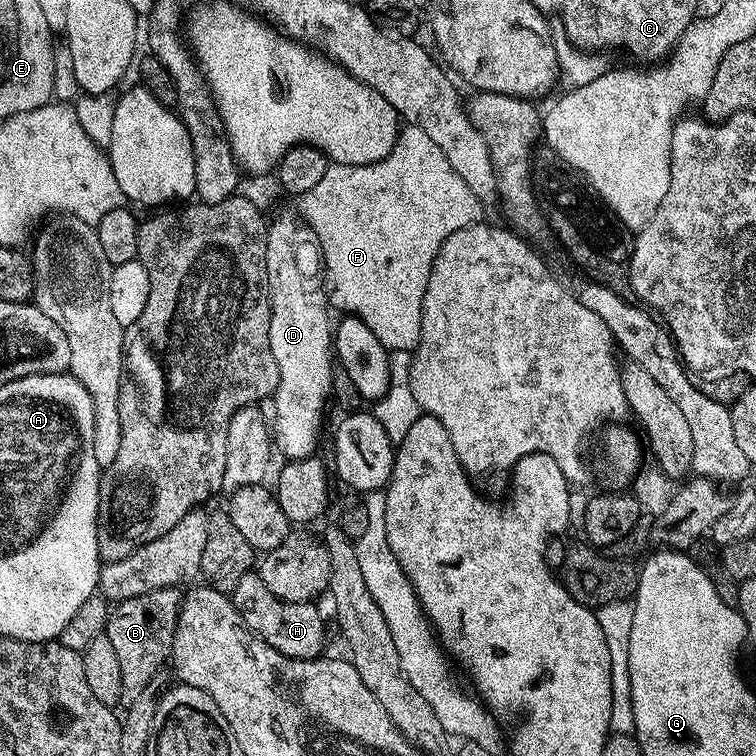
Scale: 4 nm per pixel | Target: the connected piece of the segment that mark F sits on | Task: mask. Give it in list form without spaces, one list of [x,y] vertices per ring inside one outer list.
[[[413,124],[401,127],[394,150],[390,150],[390,154],[384,160],[379,160],[376,164],[329,163],[328,167],[332,172],[326,170],[326,175],[315,184],[314,190],[310,190],[302,198],[303,219],[308,221],[315,243],[320,243],[320,252],[324,255],[324,268],[328,271],[328,288],[334,295],[344,296],[344,304],[348,310],[358,314],[360,320],[366,322],[370,330],[374,330],[374,338],[378,338],[378,342],[382,342],[384,348],[395,352],[413,353],[420,345],[422,302],[426,298],[426,286],[430,282],[430,270],[434,266],[436,256],[443,250],[444,243],[452,234],[472,224],[481,223],[483,216],[480,215],[483,214],[485,205],[474,194],[474,190],[470,190],[470,186],[466,186],[462,178],[458,178],[454,166],[446,162],[446,154],[442,154],[442,149],[427,136],[426,130],[418,130],[418,126]]]

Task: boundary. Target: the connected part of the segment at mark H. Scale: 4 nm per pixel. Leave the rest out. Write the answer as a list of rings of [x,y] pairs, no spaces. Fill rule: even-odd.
[[[252,572],[243,576],[230,599],[252,634],[283,656],[295,660],[315,660],[323,653],[320,651],[324,648],[324,620],[315,603],[291,604],[289,600],[280,600],[270,594],[259,575]]]

